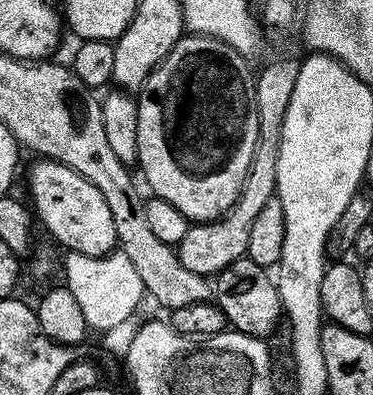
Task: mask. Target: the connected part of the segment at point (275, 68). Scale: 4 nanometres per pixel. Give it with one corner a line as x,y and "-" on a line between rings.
274,58
261,71
257,71
254,80
256,92
256,116
258,117
258,143
252,156
248,176
244,180
238,198
229,210
214,222
196,222
187,225
184,240
176,247
178,260
190,272
203,276
217,276
228,268
233,261
247,257
246,249
251,237
252,224
256,216
263,211
264,204
276,196
276,160
280,154
280,140
284,126
284,112
288,100
292,98
292,88
296,84
298,67
295,59

